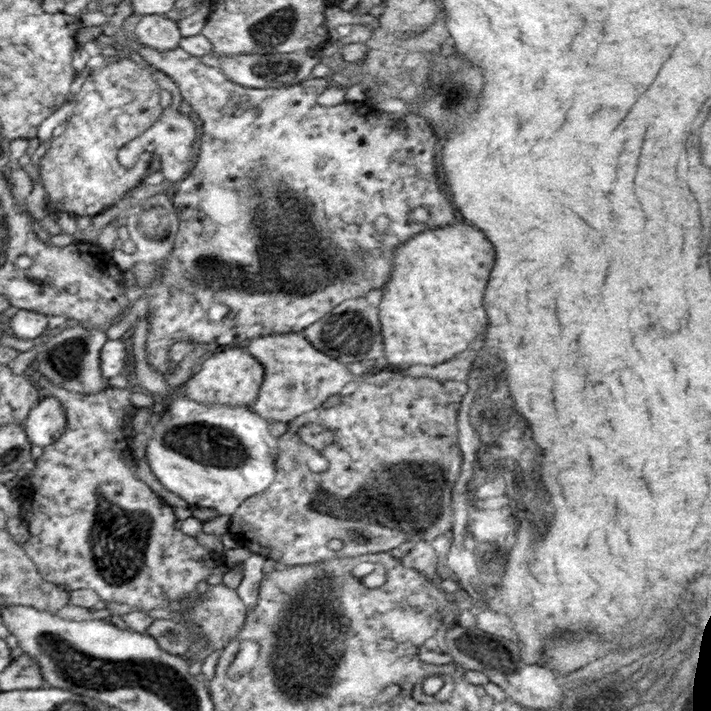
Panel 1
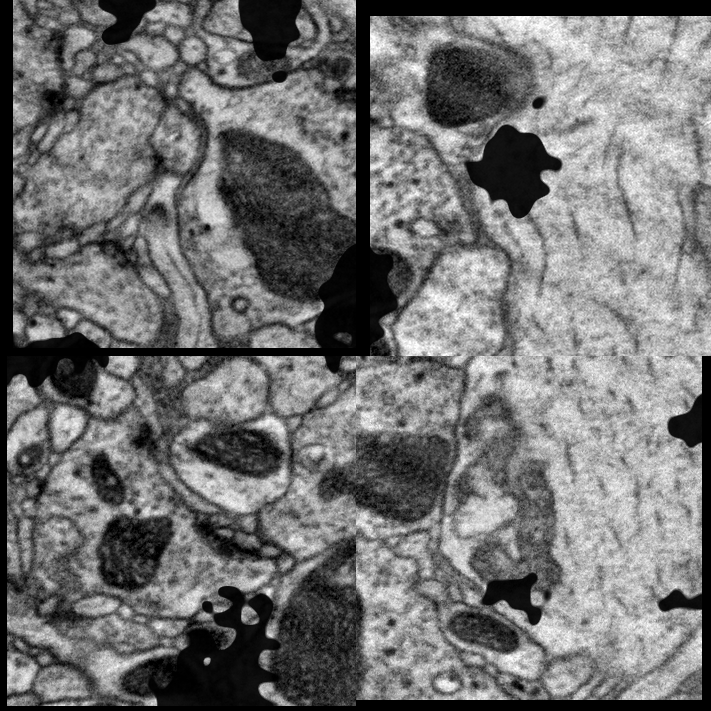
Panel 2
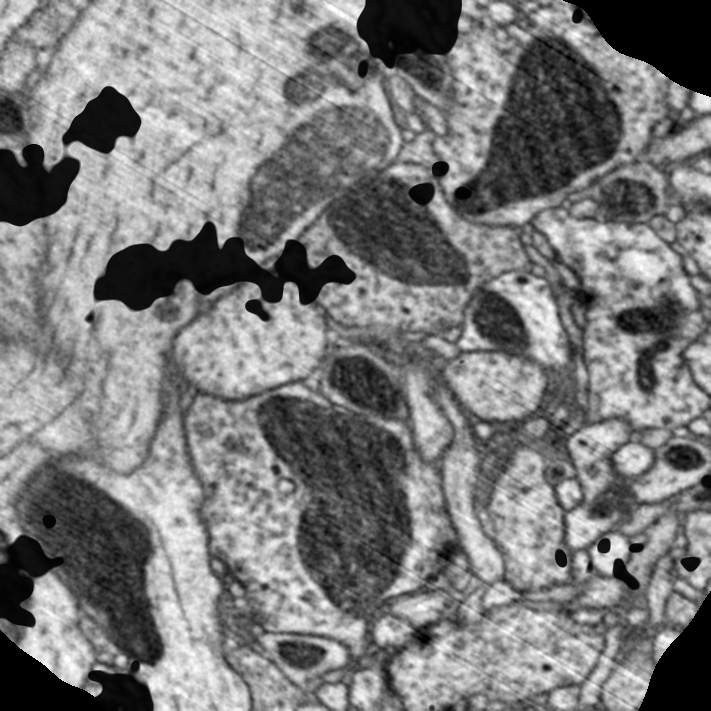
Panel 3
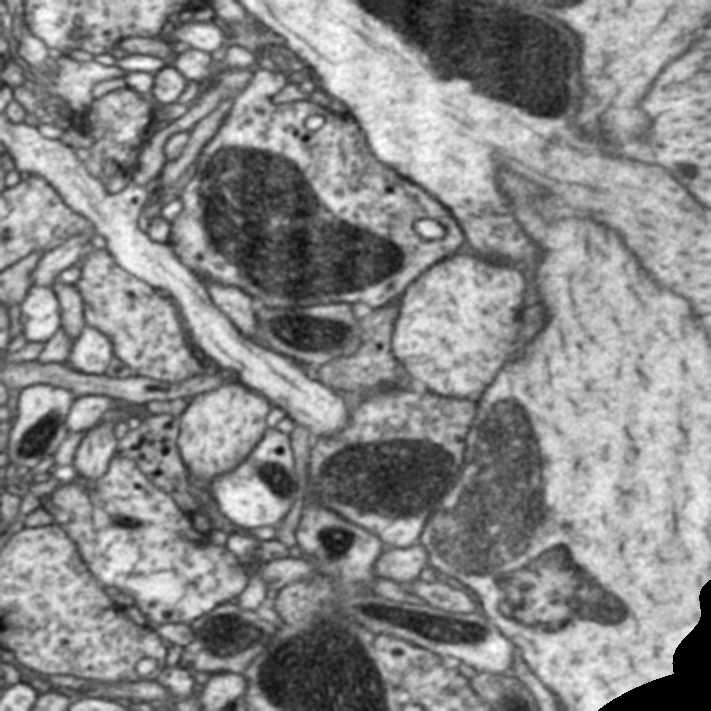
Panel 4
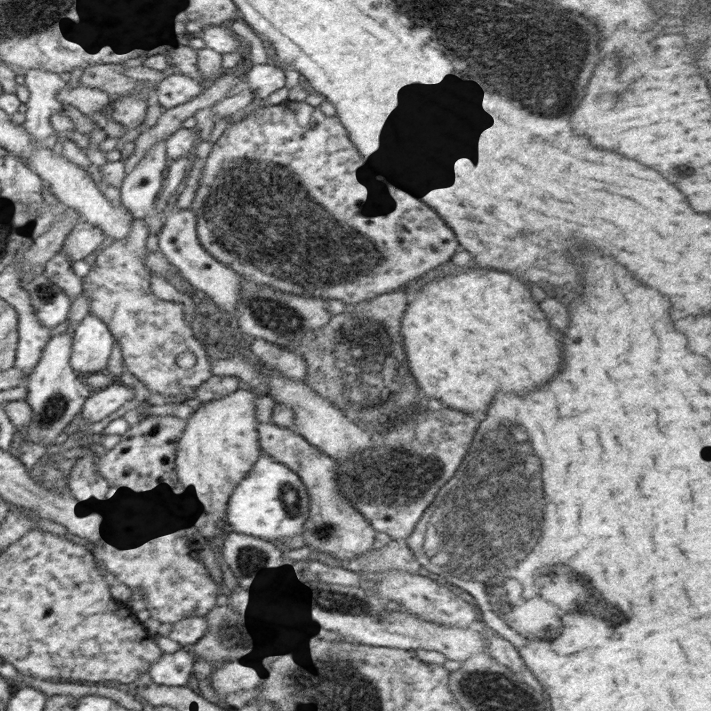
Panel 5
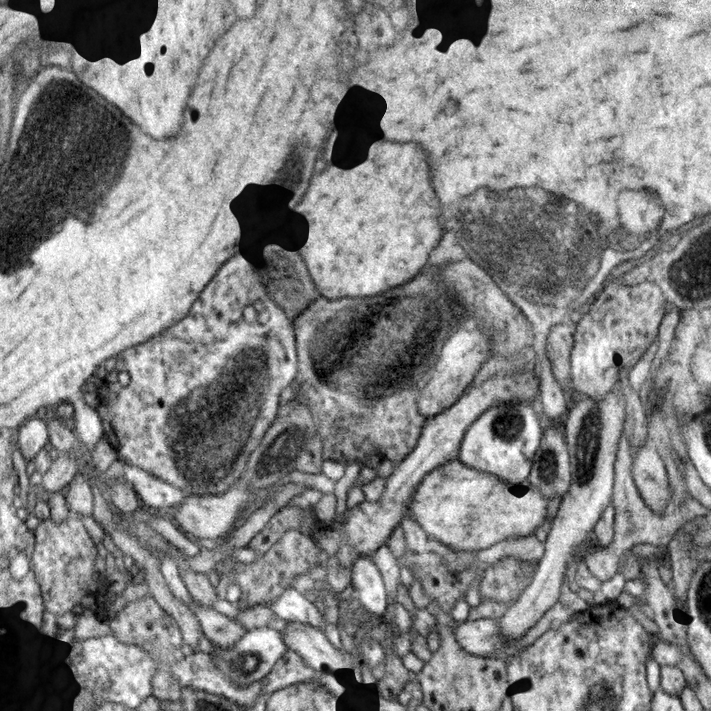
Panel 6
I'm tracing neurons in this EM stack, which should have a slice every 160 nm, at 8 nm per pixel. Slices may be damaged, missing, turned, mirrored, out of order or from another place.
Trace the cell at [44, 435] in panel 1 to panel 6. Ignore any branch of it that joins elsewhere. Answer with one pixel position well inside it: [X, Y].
[366, 577]

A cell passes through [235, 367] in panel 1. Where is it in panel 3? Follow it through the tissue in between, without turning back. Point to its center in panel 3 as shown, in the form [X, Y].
[493, 386]

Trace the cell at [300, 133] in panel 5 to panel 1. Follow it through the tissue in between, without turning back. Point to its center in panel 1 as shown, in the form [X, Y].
[277, 223]

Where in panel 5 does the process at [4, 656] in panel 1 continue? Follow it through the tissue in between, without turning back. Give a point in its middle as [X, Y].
[26, 706]

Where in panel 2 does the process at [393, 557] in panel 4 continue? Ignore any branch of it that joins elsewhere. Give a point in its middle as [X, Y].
[416, 545]

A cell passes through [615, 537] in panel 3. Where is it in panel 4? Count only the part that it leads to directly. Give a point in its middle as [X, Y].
[40, 312]

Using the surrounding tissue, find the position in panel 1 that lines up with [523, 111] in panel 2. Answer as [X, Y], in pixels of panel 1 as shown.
[522, 104]

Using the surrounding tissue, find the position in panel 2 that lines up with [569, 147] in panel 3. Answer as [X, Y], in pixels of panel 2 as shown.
[301, 642]

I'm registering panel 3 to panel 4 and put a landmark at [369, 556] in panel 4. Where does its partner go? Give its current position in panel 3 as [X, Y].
[456, 181]

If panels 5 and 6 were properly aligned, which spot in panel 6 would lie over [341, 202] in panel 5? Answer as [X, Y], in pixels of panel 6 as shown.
[201, 353]

